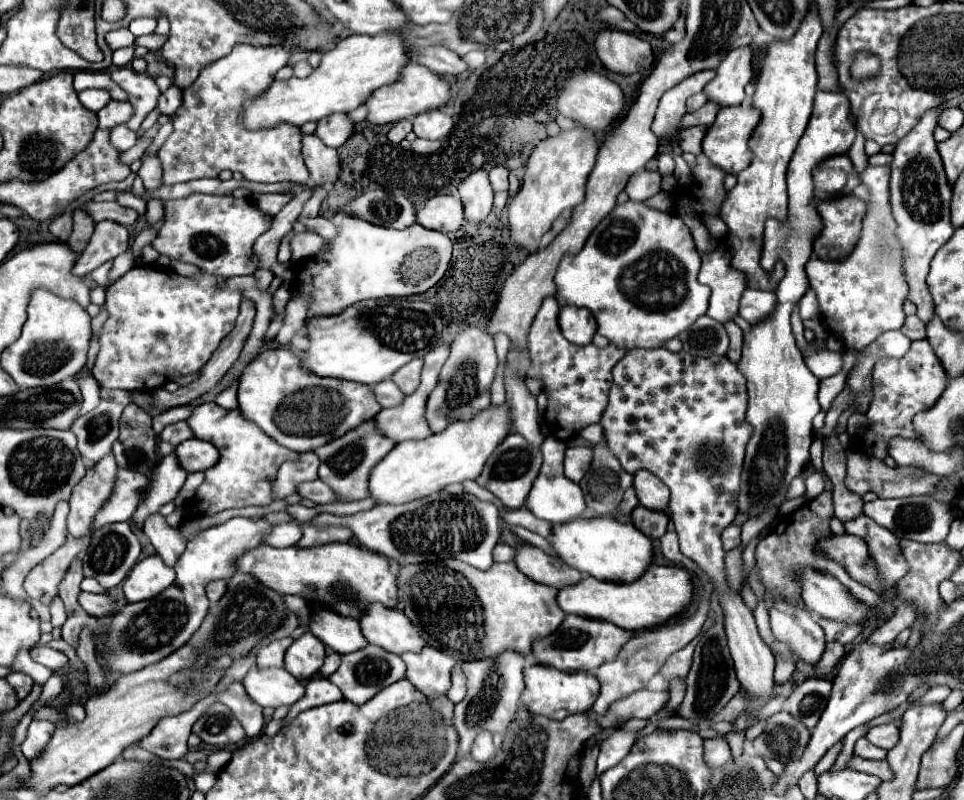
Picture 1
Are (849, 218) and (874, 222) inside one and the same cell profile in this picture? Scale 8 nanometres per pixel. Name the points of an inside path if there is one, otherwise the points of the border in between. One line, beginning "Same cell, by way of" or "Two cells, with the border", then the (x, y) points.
Two cells, with the border (813, 255), (822, 260), (834, 261), (845, 259), (847, 255), (853, 252), (866, 213), (864, 199)

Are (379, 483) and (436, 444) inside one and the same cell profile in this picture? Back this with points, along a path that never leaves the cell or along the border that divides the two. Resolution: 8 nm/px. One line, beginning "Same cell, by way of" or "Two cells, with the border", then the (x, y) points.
Same cell, by way of (411, 470)

